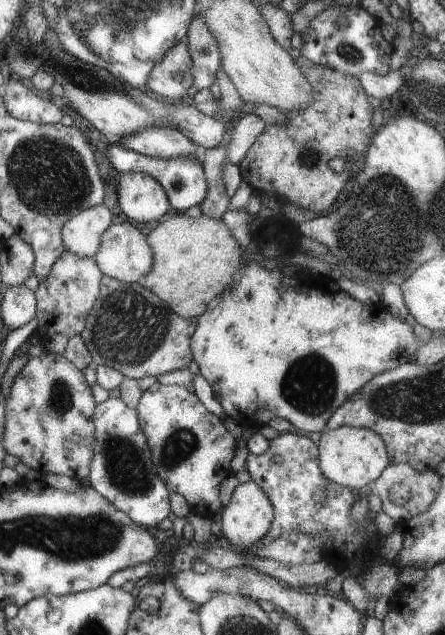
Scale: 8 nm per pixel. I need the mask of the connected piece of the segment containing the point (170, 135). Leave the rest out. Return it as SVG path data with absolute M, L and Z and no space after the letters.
M152 128L139 134L118 138L124 148L152 158L169 159L177 156L200 156L200 150L177 128Z

